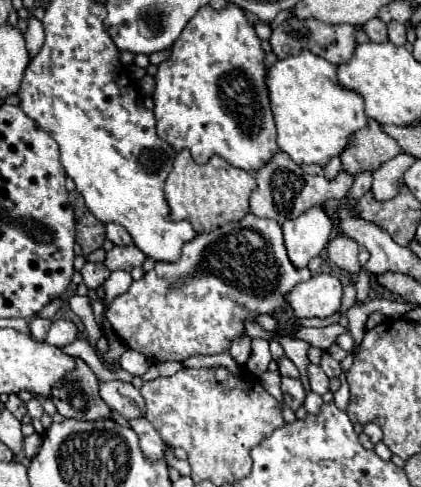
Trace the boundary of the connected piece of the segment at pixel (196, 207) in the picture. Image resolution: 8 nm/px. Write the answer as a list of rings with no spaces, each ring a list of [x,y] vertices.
[[[183,149],[175,155],[173,171],[165,183],[165,199],[171,207],[173,221],[189,219],[197,233],[211,233],[229,221],[241,221],[249,213],[249,195],[255,185],[253,175],[229,165],[225,159],[215,155],[205,165],[197,165],[191,153]]]

